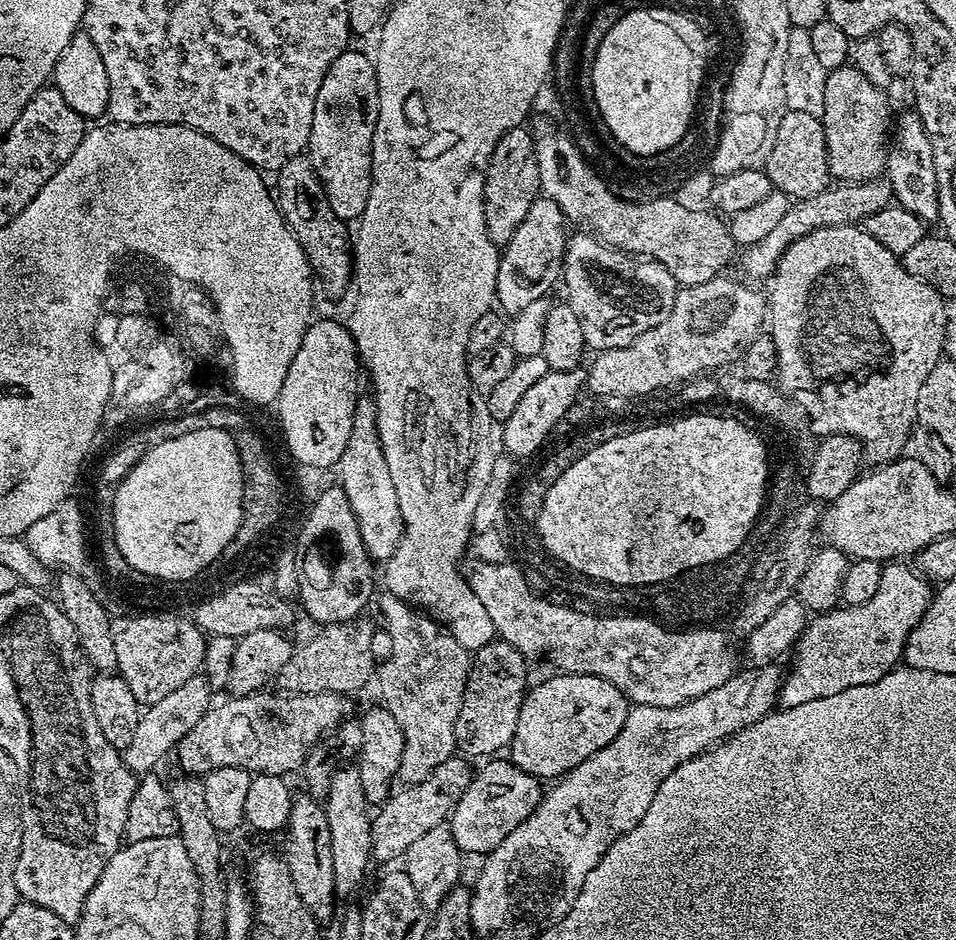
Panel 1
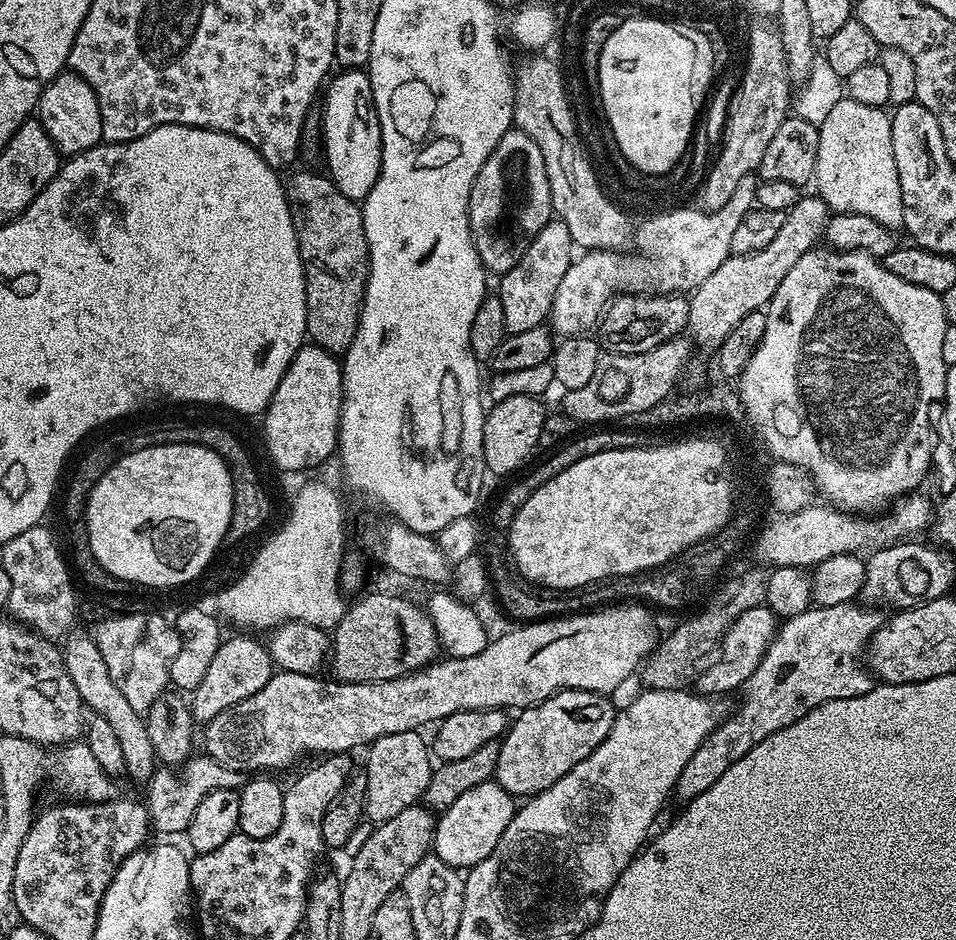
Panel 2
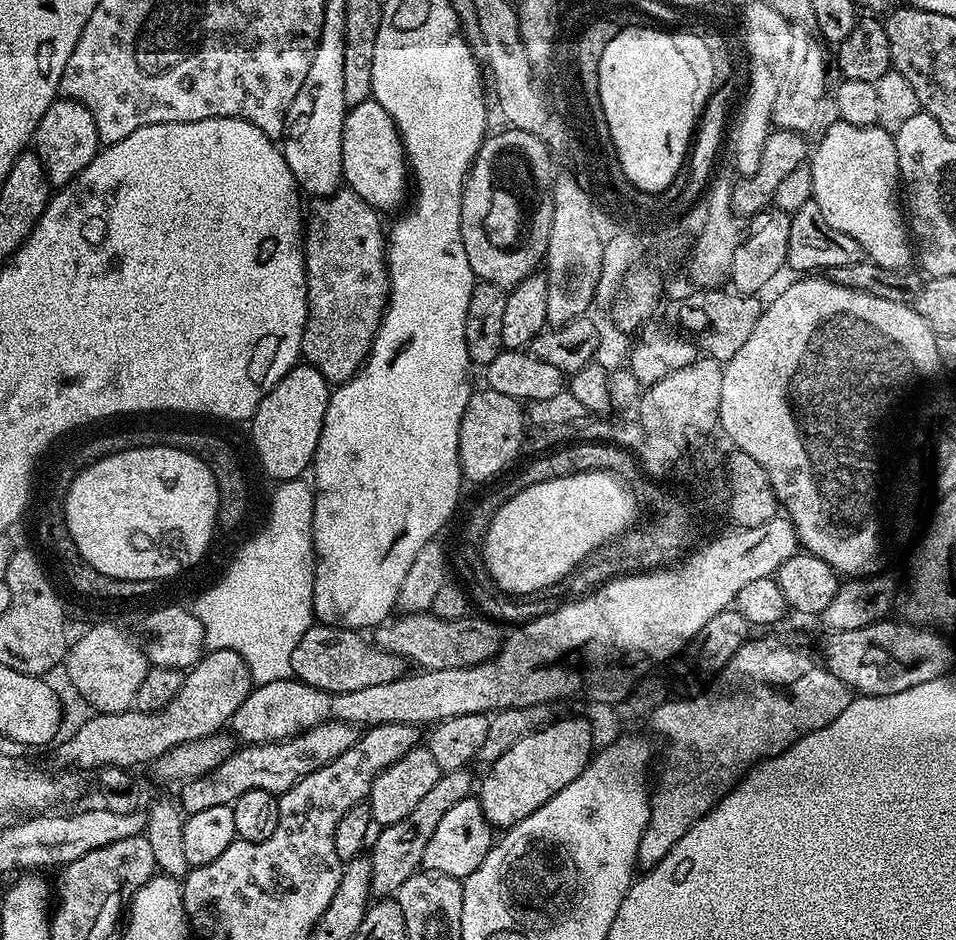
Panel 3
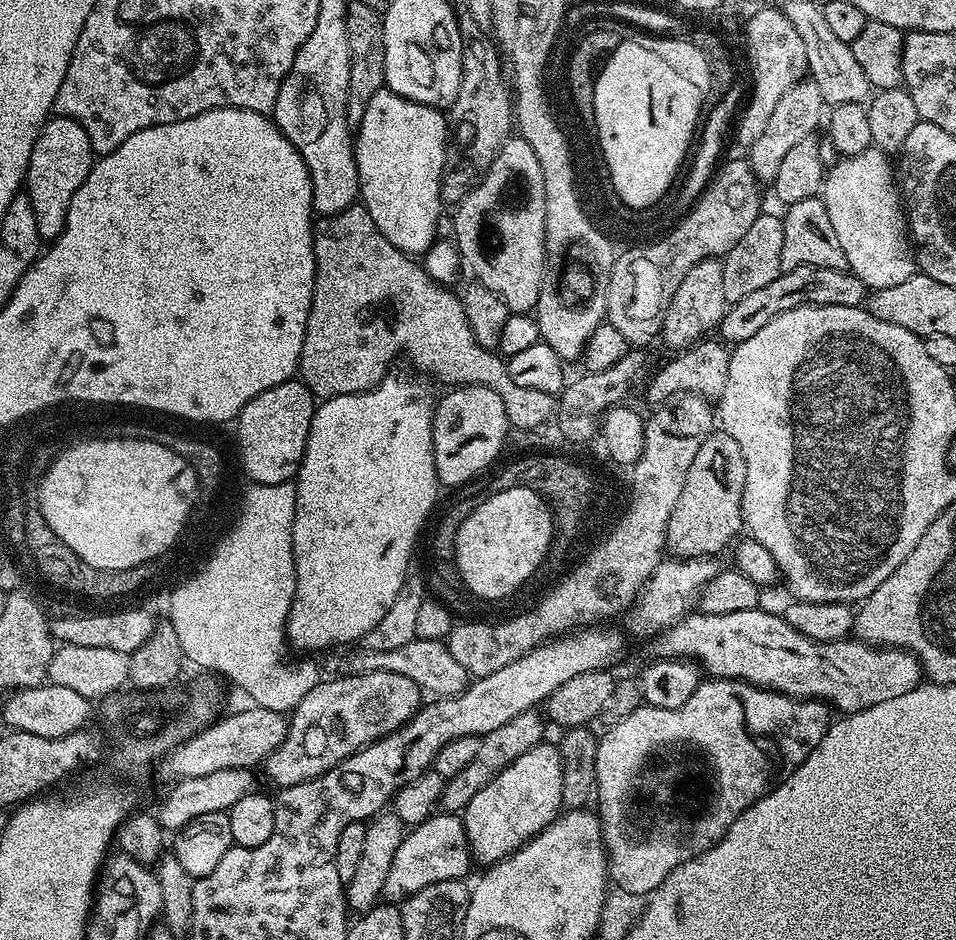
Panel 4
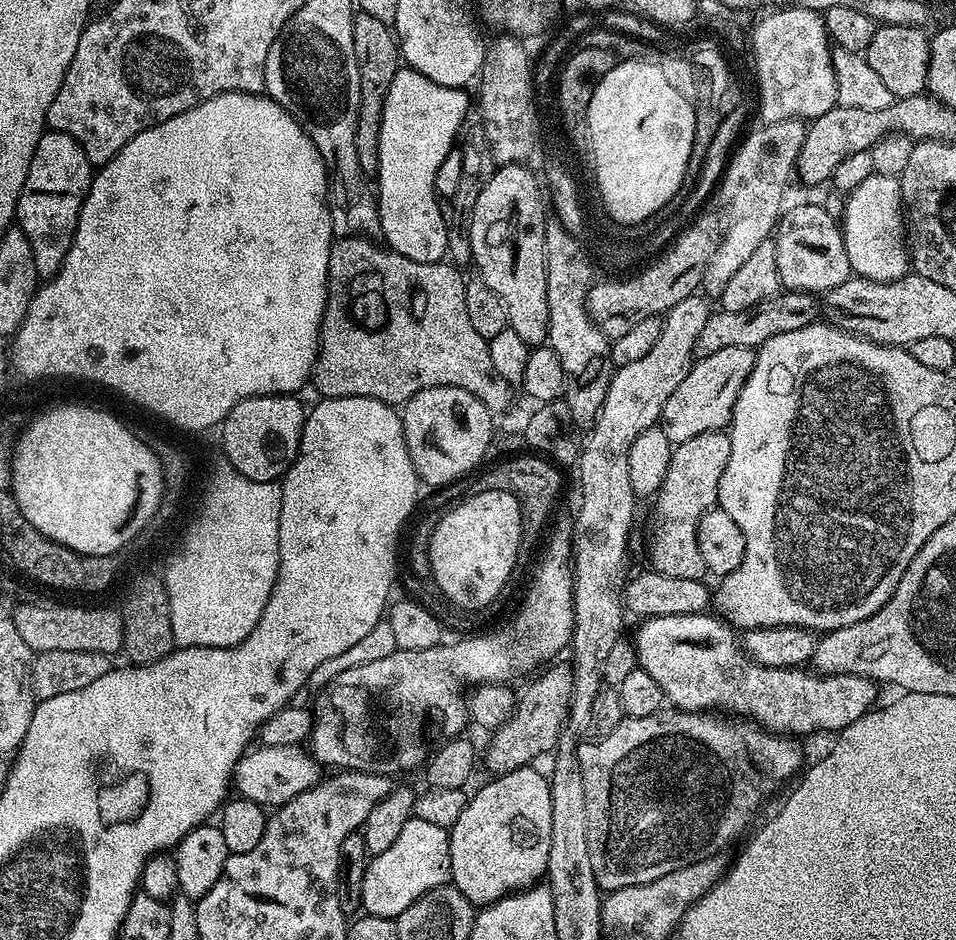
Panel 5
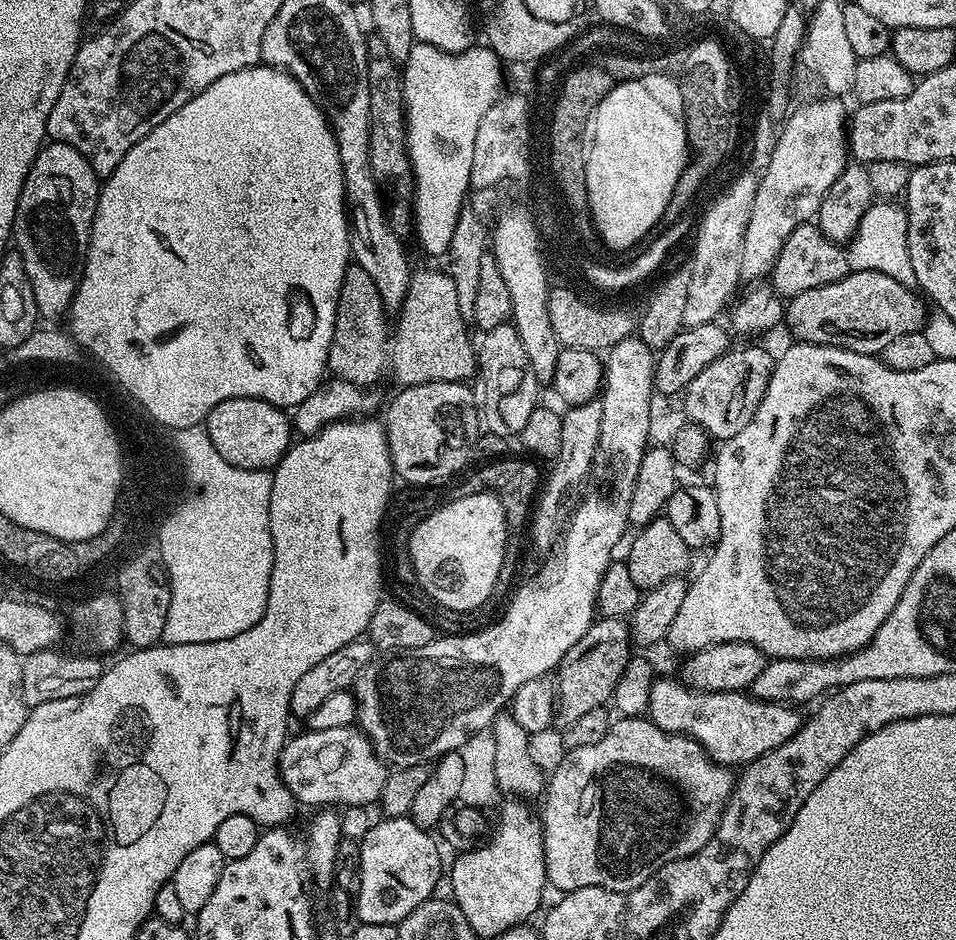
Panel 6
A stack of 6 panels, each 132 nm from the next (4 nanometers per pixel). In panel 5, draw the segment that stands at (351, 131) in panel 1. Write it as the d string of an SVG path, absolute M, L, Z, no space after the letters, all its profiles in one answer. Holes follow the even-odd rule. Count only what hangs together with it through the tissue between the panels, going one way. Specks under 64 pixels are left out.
M407 66L397 70L394 82L390 82L390 90L386 90L380 123L380 150L374 169L374 191L380 206L380 229L382 236L388 239L385 240L387 247L414 262L438 264L449 255L447 226L439 208L435 179L438 178L442 162L449 159L451 152L448 151L451 150L452 143L461 135L460 127L463 126L464 115L468 112L466 93L464 88L438 86L438 82L430 82L430 78Z

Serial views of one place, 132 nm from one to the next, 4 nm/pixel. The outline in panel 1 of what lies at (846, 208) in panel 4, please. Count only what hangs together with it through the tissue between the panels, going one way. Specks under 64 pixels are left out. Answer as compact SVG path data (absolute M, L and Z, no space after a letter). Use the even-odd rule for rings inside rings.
M854 66L835 68L828 73L822 119L828 146L829 173L835 179L838 177L842 182L864 183L877 179L887 169L890 121L893 116L884 96L887 96L885 89L874 86L874 82L870 82L870 78L866 78L866 74Z

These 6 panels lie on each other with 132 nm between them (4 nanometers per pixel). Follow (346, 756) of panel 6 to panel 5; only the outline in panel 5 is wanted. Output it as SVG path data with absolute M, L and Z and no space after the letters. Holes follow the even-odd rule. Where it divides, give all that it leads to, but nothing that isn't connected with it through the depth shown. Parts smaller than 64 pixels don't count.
M301 745L269 748L256 746L236 764L234 788L235 791L240 791L237 793L243 799L253 800L265 806L279 806L290 798L310 790L319 784L321 779L321 764L313 758L311 751L305 750Z

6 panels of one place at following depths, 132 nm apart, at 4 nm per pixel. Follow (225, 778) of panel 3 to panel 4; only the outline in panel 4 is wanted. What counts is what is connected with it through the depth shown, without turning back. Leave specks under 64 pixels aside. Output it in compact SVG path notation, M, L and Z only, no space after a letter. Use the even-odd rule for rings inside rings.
M374 670L343 675L337 680L321 679L320 684L314 686L314 690L310 690L310 694L306 694L306 698L302 698L302 702L298 702L298 706L292 709L282 746L278 746L278 750L274 750L274 754L270 754L262 765L262 771L276 783L277 789L298 786L298 782L310 782L326 774L326 770L337 768L367 744L381 740L386 734L401 728L422 707L422 689L410 682L410 678L402 678L402 674Z

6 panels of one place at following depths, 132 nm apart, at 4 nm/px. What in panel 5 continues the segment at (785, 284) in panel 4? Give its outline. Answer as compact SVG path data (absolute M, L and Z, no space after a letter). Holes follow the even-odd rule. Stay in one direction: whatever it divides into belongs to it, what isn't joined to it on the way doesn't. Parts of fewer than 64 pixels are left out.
M781 290L775 296L767 296L754 306L746 306L746 310L720 308L713 311L706 326L702 326L696 346L704 354L714 350L726 350L726 346L742 346L755 350L774 334L782 334L786 330L798 330L807 324L817 323L821 312L821 301L813 293Z

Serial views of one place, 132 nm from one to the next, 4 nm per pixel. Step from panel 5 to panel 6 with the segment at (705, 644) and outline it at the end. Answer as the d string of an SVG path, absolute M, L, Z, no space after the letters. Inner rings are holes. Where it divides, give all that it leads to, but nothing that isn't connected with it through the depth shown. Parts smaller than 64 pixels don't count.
M653 679L650 719L663 732L689 736L708 751L708 756L725 766L747 766L762 754L782 746L799 730L802 716L795 707L758 700L747 691L700 692L679 679Z

